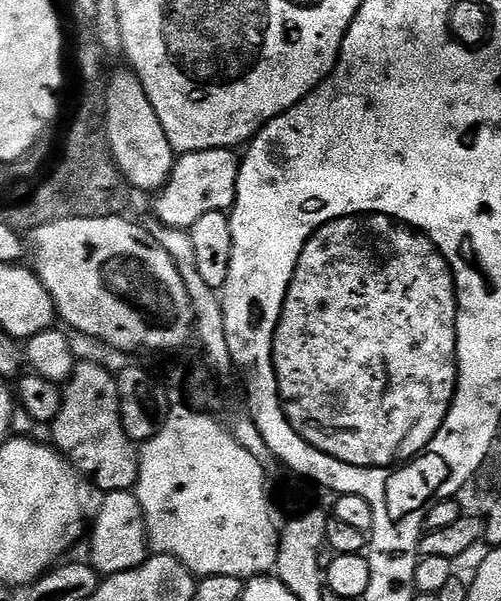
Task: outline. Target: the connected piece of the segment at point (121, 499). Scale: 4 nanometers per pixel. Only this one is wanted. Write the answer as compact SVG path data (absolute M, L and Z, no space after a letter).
M107 491L100 496L93 532L89 535L87 562L102 576L118 575L143 565L151 554L143 509L133 491Z

